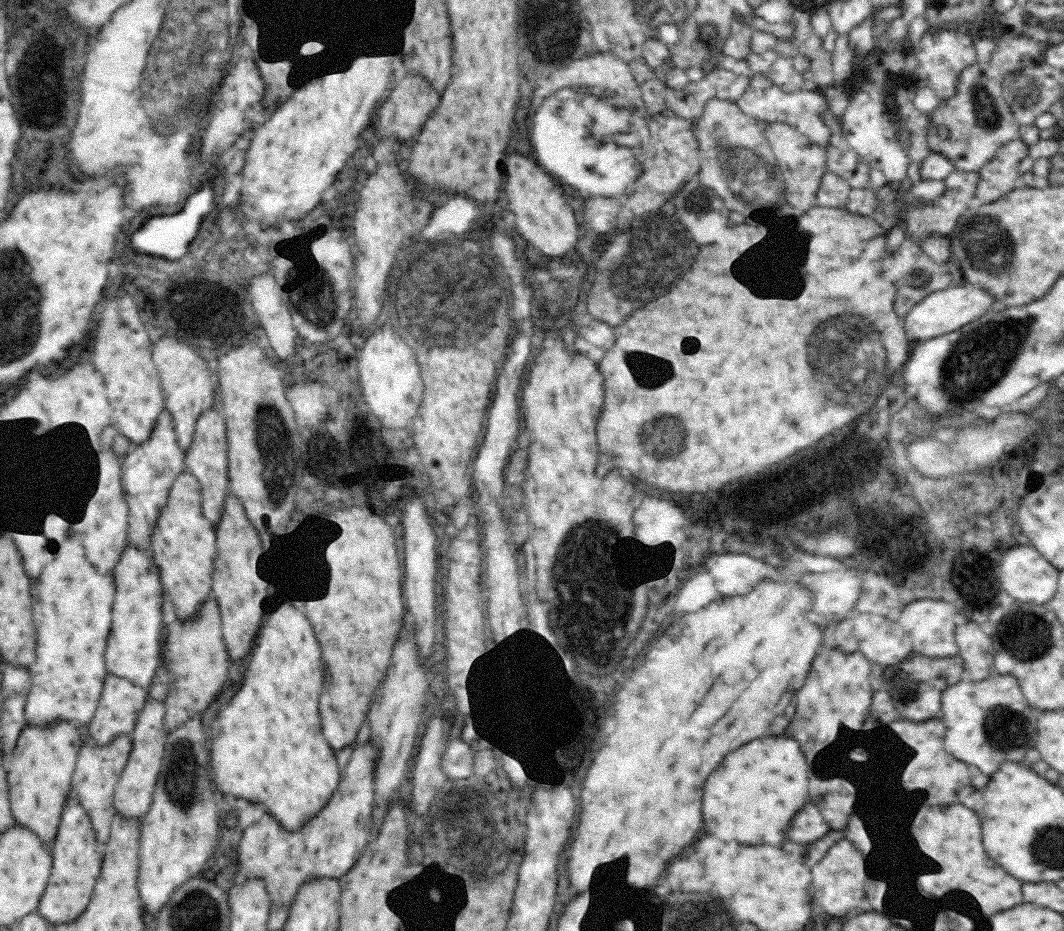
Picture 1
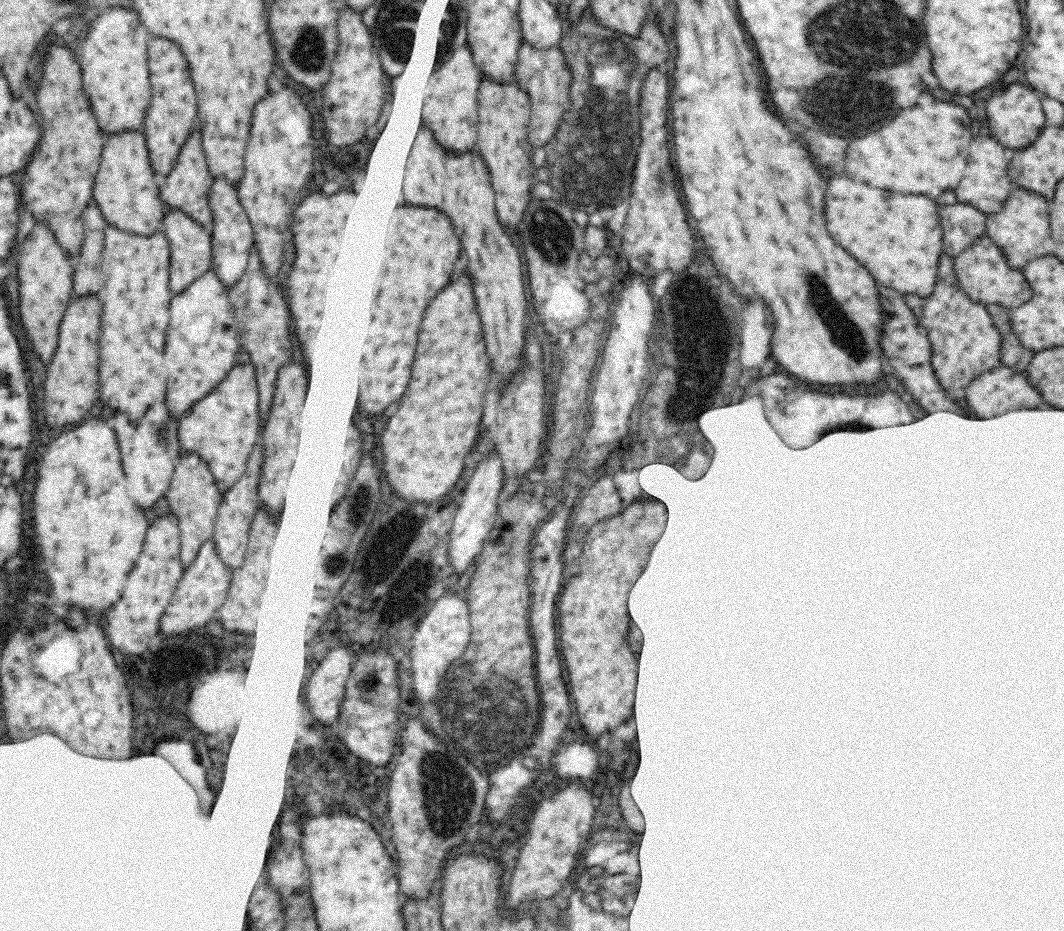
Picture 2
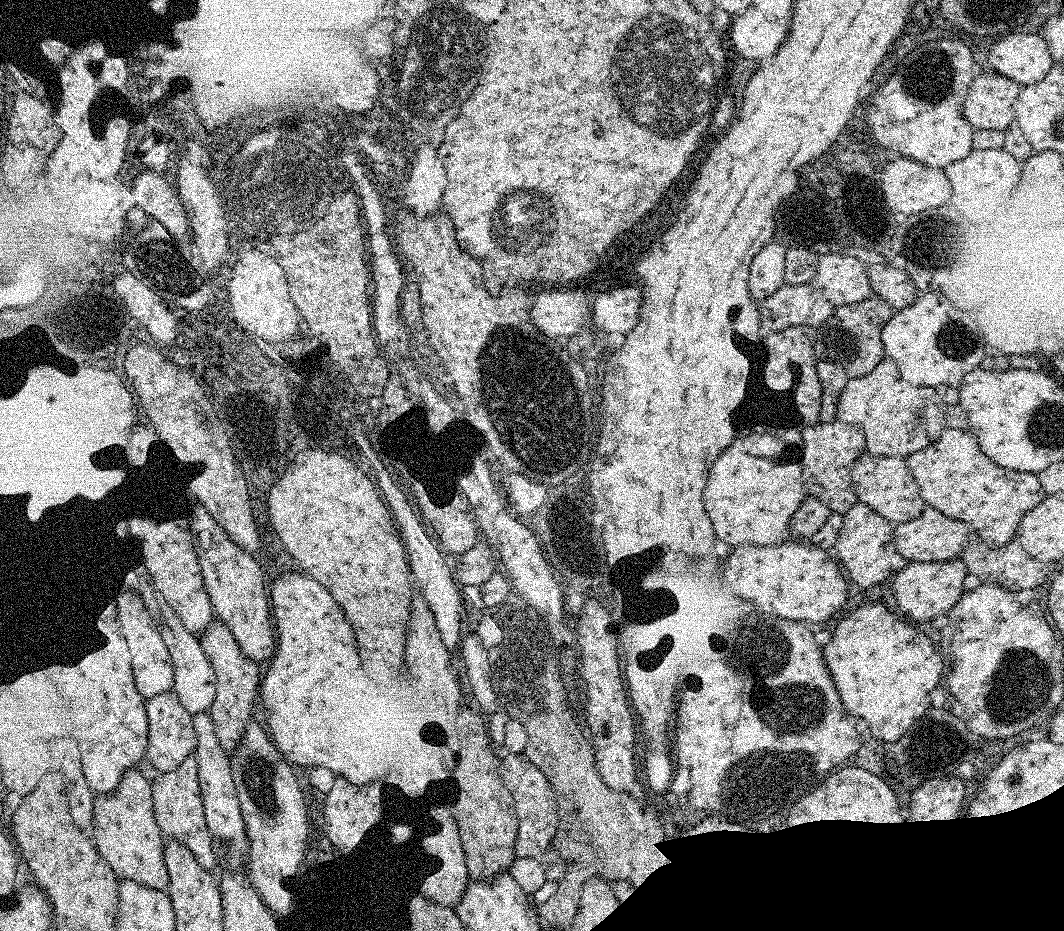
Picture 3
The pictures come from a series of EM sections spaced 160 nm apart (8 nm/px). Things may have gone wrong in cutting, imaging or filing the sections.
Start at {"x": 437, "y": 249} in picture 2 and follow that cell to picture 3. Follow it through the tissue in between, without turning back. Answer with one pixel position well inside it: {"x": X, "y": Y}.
{"x": 321, "y": 705}

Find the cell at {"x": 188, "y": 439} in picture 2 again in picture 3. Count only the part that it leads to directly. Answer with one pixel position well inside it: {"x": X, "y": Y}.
{"x": 167, "y": 551}

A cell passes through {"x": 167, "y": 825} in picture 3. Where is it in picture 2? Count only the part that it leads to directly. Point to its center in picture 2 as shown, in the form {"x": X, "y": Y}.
{"x": 189, "y": 189}

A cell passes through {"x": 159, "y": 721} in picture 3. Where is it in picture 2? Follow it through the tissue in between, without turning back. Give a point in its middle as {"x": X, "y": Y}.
{"x": 191, "y": 258}

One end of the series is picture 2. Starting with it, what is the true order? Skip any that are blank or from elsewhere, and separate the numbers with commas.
2, 1, 3

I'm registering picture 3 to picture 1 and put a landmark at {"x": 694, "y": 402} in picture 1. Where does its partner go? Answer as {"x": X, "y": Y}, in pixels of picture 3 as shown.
{"x": 542, "y": 171}

